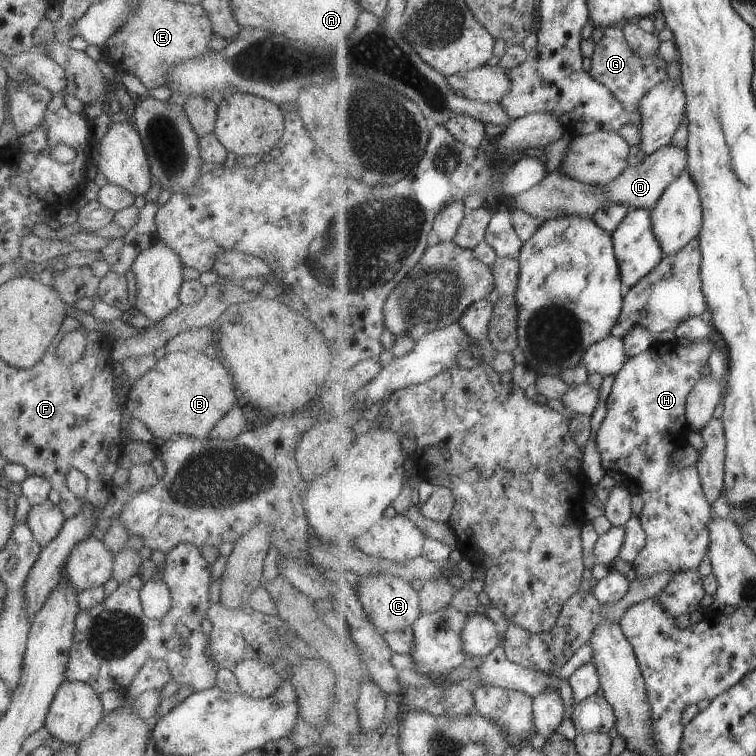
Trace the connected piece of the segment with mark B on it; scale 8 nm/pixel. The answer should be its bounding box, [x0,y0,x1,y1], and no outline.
[123,349,238,441]

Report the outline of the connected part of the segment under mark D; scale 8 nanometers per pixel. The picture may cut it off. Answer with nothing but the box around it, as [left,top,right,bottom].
[514,146,689,220]

